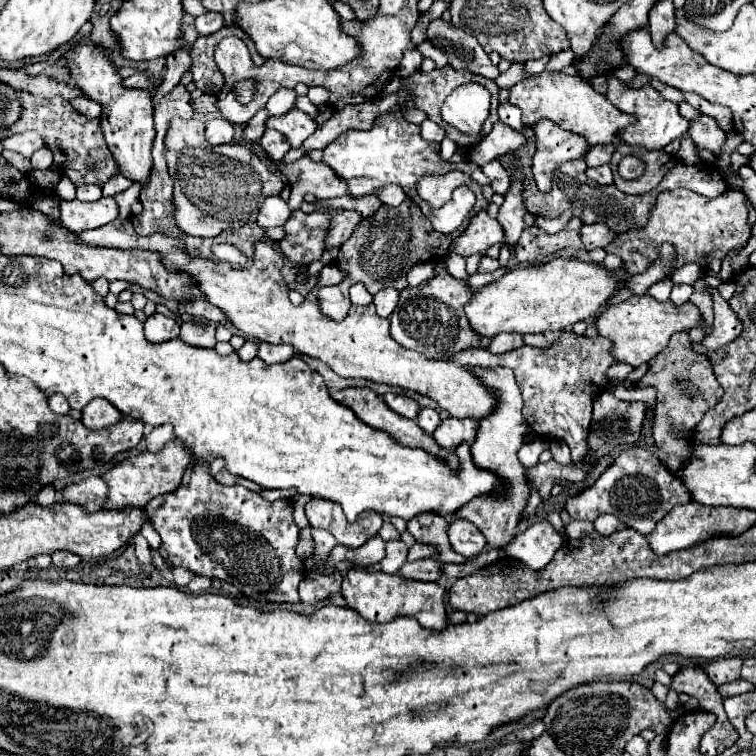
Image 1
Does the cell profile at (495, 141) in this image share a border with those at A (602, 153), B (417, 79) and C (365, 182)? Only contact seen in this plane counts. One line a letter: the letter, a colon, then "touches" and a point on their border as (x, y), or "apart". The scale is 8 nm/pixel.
A: apart
B: touches (484, 136)
C: touches (474, 163)

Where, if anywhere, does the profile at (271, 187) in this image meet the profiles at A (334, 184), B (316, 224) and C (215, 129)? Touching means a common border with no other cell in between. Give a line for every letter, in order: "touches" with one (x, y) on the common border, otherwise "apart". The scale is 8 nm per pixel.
A: touches (281, 175)
B: apart
C: touches (208, 141)

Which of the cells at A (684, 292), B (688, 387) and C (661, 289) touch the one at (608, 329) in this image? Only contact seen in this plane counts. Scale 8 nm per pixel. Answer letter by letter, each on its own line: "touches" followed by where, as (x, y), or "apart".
A: touches (677, 304)
B: touches (667, 344)
C: touches (656, 299)

